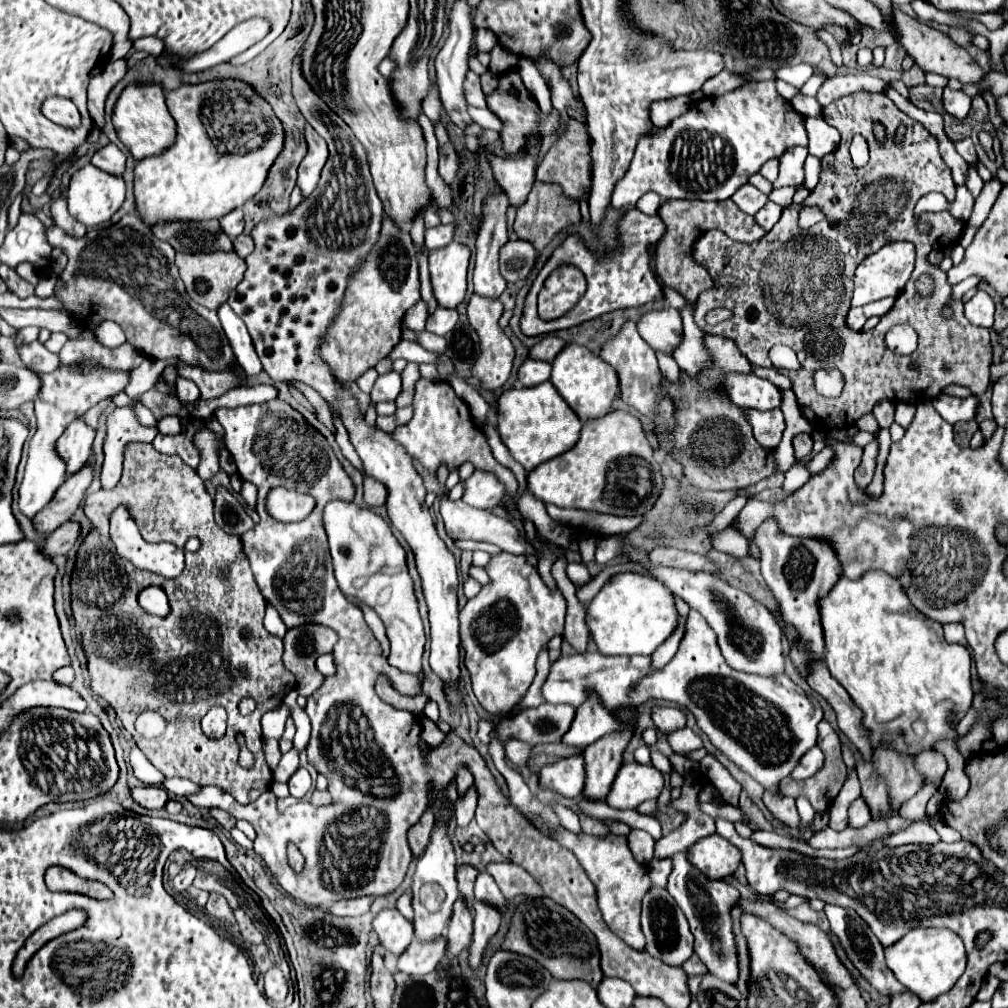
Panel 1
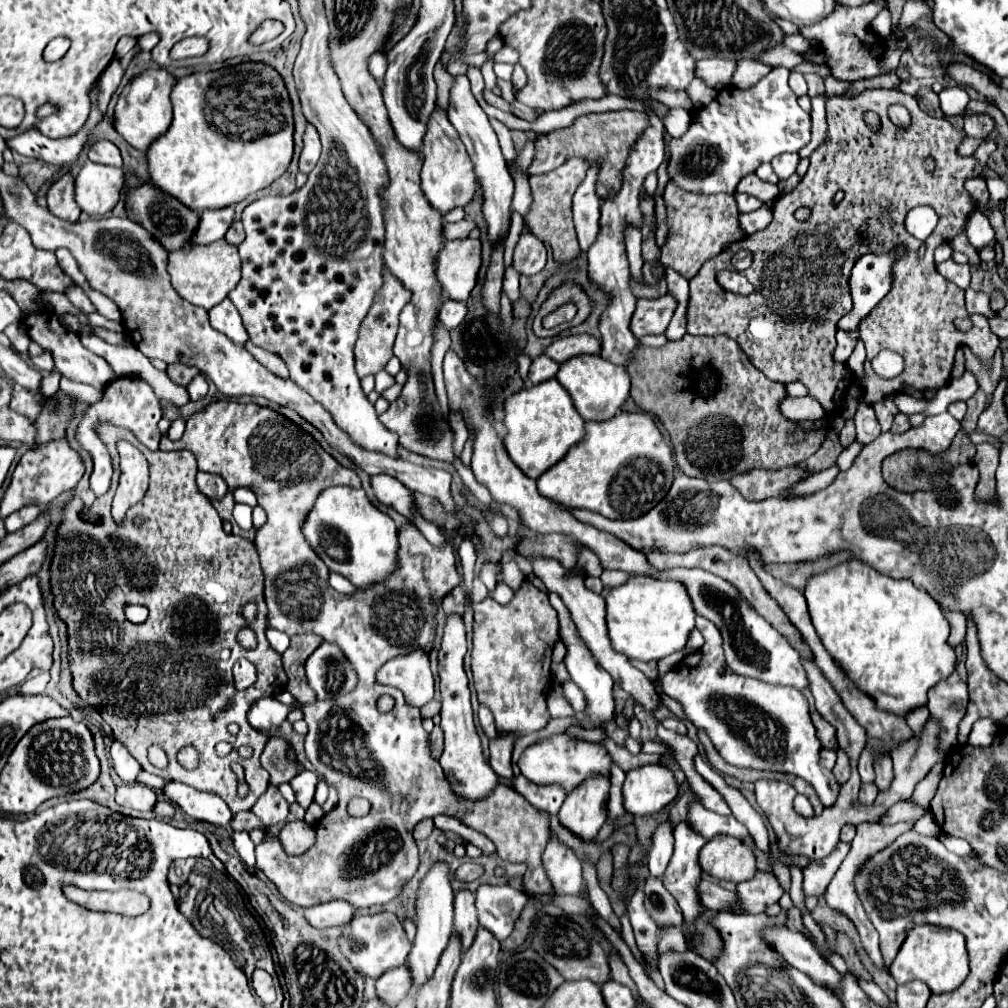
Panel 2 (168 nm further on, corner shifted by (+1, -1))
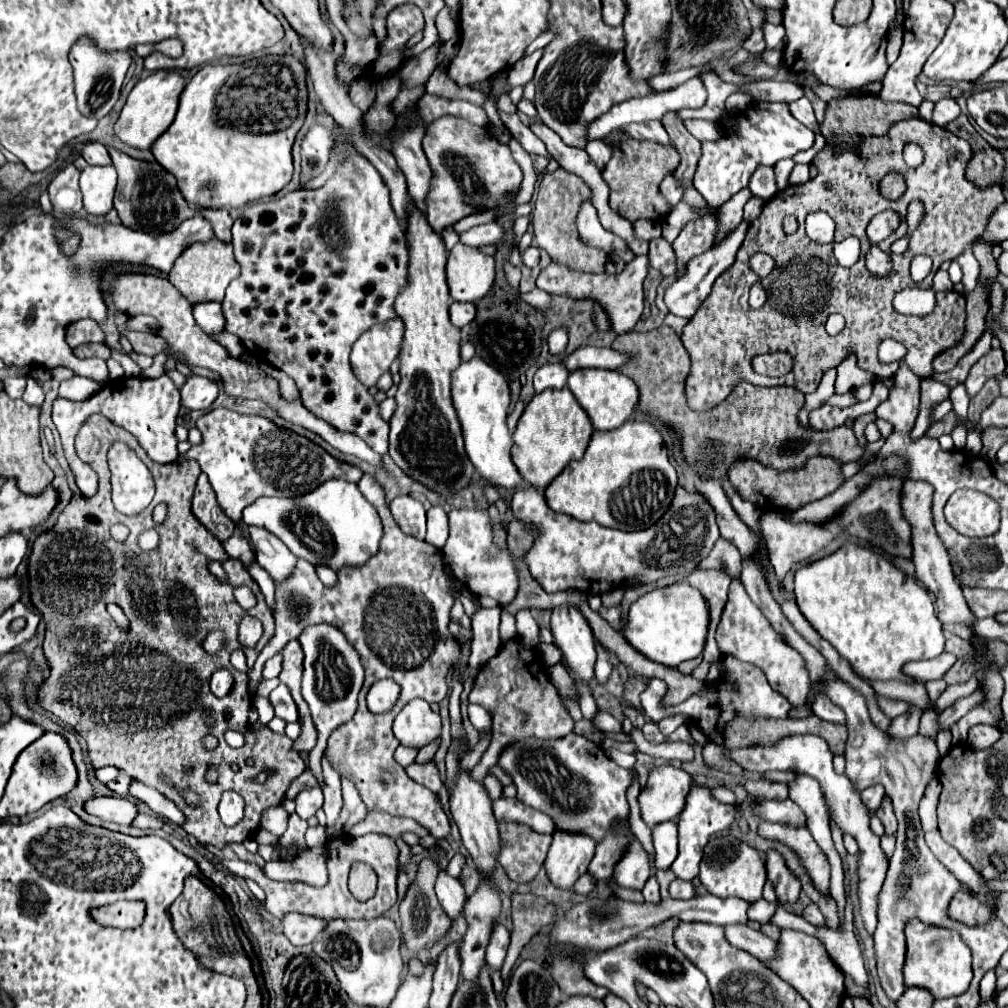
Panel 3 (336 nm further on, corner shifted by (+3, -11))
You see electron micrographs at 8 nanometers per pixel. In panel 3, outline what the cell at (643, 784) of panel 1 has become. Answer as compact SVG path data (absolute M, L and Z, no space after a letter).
M658 766L650 772L646 788L640 792L642 820L654 828L660 822L676 820L686 804L692 776L682 768Z

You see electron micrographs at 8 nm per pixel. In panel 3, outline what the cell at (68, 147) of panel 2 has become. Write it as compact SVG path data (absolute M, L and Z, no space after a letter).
M80 38L70 48L70 64L74 68L74 84L76 84L76 98L78 108L84 116L92 116L96 120L104 118L114 104L120 98L124 76L132 64L132 52L130 50L118 50L118 52L102 52L90 38Z

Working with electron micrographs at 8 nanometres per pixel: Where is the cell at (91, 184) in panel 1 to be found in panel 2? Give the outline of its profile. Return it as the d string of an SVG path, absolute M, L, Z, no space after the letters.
M86 162L76 176L76 204L90 216L104 216L118 204L122 184L120 168Z

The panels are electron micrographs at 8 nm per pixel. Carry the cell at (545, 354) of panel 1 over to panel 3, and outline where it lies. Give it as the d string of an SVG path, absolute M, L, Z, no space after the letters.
M582 346L576 352L568 354L564 358L564 364L568 370L578 370L578 368L606 368L606 370L616 370L624 366L630 360L630 354L616 352L614 348L596 348L596 346Z

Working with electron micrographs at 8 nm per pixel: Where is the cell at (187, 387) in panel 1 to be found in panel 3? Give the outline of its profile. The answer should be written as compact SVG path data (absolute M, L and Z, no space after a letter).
M188 376L180 388L182 406L188 410L206 410L218 398L220 386L216 380L202 378L202 376Z

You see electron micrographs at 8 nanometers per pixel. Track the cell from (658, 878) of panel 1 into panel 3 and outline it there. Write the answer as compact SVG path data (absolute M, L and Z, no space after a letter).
M672 820L658 824L652 830L652 836L654 836L654 848L656 848L654 868L668 870L678 856L678 824Z

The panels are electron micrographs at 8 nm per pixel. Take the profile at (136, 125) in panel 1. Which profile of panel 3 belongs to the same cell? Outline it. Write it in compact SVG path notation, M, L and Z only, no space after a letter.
M160 70L160 72L154 72L152 76L140 80L132 88L132 92L118 116L118 122L114 126L116 136L128 146L148 150L154 144L154 140L160 134L164 134L164 130L172 124L184 86L186 86L186 80L178 72L170 72L170 70Z

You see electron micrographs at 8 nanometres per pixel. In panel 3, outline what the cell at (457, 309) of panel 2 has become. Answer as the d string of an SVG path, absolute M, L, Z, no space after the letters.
M452 302L450 304L450 320L458 328L466 326L468 322L472 322L474 314L476 314L476 306L474 304L462 304L462 302Z

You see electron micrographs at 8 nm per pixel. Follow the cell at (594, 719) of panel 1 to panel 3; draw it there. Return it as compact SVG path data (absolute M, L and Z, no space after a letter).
M564 604L564 606L556 606L552 610L552 636L556 646L564 652L564 658L570 666L570 670L580 676L582 680L592 680L594 676L594 662L596 662L596 650L594 650L594 636L592 630L588 626L588 620L584 618L584 614L580 612L578 606L572 604Z

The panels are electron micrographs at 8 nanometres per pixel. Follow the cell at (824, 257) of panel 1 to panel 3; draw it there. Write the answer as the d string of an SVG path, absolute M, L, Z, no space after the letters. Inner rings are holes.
M910 118L896 122L886 136L862 140L862 154L842 152L840 156L828 148L818 152L814 164L818 176L802 186L788 186L780 190L770 202L764 204L762 214L750 222L746 240L736 254L736 262L716 278L710 296L702 302L698 312L682 330L682 342L692 361L688 376L688 404L694 410L708 410L727 398L734 384L746 380L758 386L792 386L800 392L814 392L826 370L836 368L844 358L854 352L856 362L862 370L872 372L878 378L890 378L898 370L898 362L882 364L878 360L878 344L884 338L896 338L906 346L904 362L920 378L932 376L932 360L956 346L964 334L966 322L966 300L958 292L936 292L936 308L932 314L922 318L896 314L892 308L892 298L896 292L918 286L932 288L932 278L944 260L956 260L968 244L978 240L990 216L1000 204L1004 204L1004 194L1000 186L986 190L976 188L964 178L966 164L970 162L970 144L954 136L946 128L940 128L922 118ZM906 142L916 142L924 150L924 162L916 168L908 168L902 158ZM888 172L898 172L906 180L906 192L898 200L888 200L880 194L880 180ZM912 200L922 200L926 206L926 216L914 234L908 236L906 226L906 206ZM812 210L828 212L836 222L836 238L840 242L848 236L858 236L862 242L860 260L852 268L838 266L834 258L832 244L816 244L804 232L806 214ZM894 210L900 216L898 230L886 240L878 242L878 248L890 254L894 270L886 278L876 278L864 266L864 256L872 242L866 236L866 226L878 212ZM794 216L798 220L798 230L786 236L782 230L782 218ZM908 236L908 276L902 276L902 254L892 254L890 246L894 240ZM754 252L770 254L776 266L770 276L758 278L748 274L748 262ZM926 254L934 260L932 272L922 282L910 282L910 262L912 256ZM754 282L762 282L768 292L768 300L760 310L750 308L748 290ZM830 314L842 314L846 318L846 328L838 336L830 336L824 330L826 318ZM766 352L790 352L794 358L794 368L784 378L760 376L752 370L752 358Z

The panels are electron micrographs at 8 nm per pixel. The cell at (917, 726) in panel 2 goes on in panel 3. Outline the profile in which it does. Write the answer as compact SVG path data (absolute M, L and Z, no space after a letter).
M876 696L876 700L878 700L878 708L882 708L882 712L888 718L896 718L908 710L908 704L904 700L894 700L894 698L884 698L884 696Z

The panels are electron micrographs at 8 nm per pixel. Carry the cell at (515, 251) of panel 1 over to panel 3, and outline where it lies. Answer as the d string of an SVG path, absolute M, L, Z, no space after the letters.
M530 246L526 252L524 252L524 264L528 266L528 268L534 268L534 266L538 266L538 262L540 262L540 248L538 246Z

